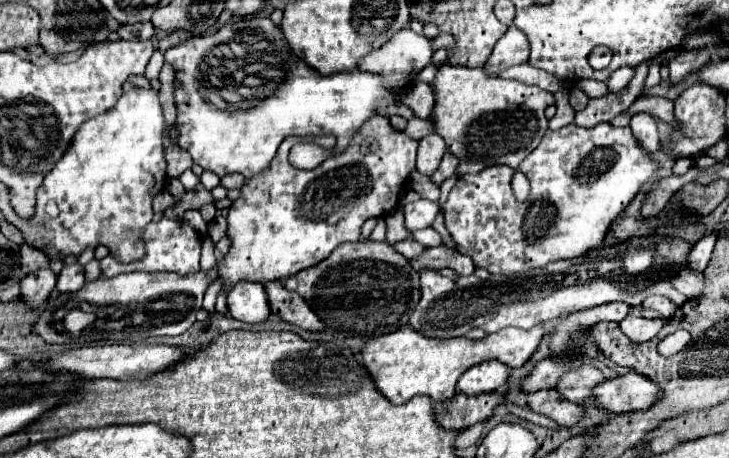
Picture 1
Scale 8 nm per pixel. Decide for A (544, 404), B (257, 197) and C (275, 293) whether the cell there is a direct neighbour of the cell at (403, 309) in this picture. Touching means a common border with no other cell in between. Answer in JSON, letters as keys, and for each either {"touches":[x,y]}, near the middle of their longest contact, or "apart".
{"A":"apart","B":{"touches":[322,260]},"C":{"touches":[305,302]}}

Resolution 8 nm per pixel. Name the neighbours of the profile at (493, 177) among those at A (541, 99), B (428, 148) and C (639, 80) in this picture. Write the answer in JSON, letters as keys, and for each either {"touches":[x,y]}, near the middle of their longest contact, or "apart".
{"A":{"touches":[488,166]},"B":"apart","C":{"touches":[591,127]}}

